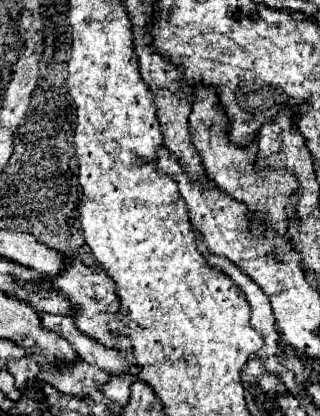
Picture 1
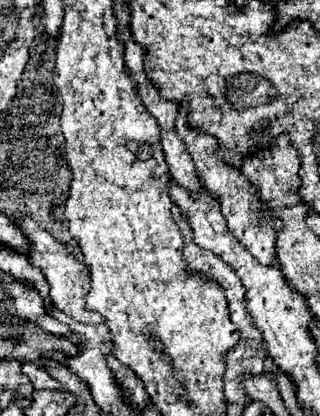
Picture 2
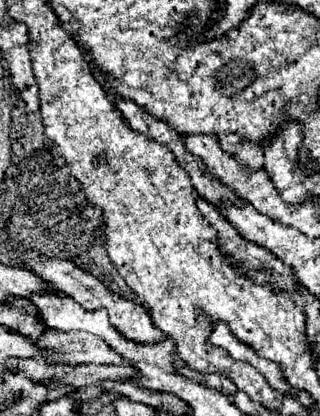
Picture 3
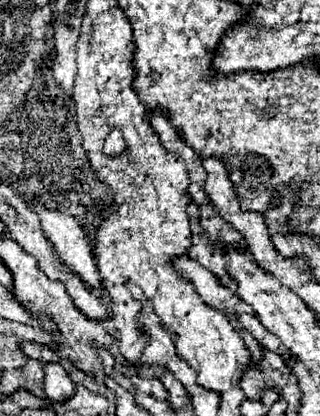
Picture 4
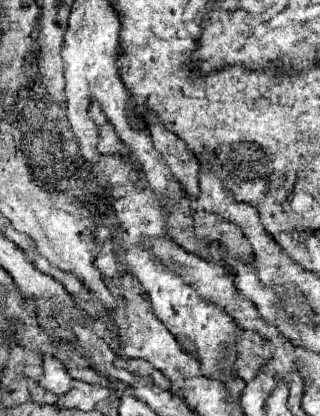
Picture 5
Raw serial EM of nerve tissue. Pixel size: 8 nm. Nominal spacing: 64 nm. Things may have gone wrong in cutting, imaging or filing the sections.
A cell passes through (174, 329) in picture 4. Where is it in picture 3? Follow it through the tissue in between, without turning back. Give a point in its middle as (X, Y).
(158, 240)

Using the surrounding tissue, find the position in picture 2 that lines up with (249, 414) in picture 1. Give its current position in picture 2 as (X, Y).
(225, 406)

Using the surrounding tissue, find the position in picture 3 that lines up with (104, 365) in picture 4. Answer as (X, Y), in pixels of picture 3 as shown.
(166, 372)

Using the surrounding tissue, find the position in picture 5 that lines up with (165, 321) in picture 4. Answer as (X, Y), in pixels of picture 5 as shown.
(164, 314)

